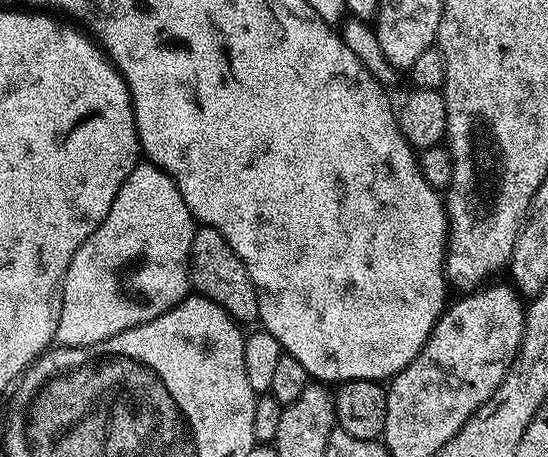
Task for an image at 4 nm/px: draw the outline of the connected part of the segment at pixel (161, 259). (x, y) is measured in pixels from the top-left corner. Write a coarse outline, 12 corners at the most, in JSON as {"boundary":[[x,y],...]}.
{"boundary":[[137,163],[66,270],[55,343],[97,344],[190,292],[197,221]]}

